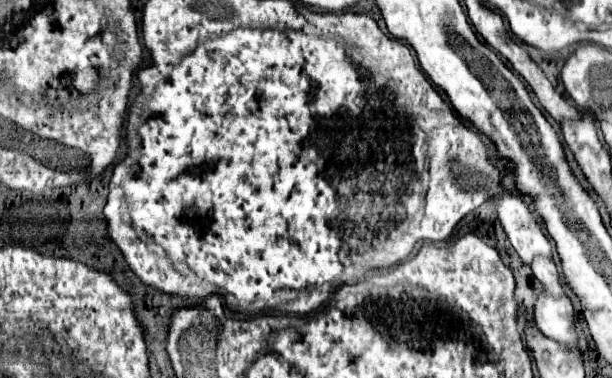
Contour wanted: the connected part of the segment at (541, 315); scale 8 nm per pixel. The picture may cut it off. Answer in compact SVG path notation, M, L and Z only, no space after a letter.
M548 291L538 293L536 303L534 303L534 323L538 325L538 329L562 343L568 343L572 351L580 353L576 347L576 317L574 317L574 309L568 297L552 297Z

